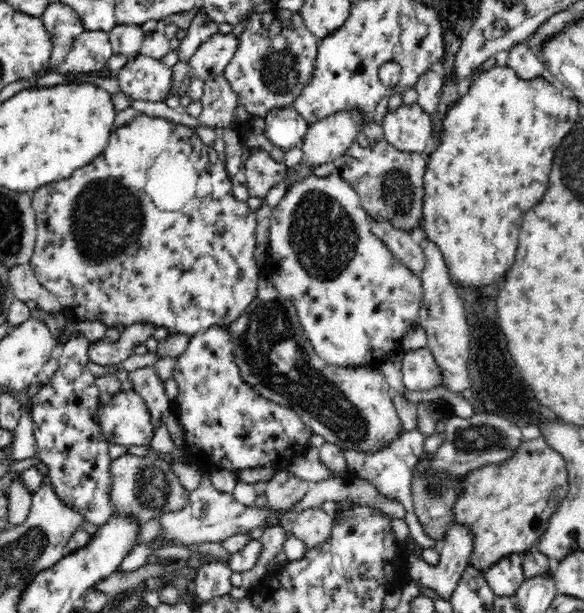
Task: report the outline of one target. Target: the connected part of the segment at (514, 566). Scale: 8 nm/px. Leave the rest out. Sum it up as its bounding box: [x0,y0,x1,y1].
[484,554,526,596]

